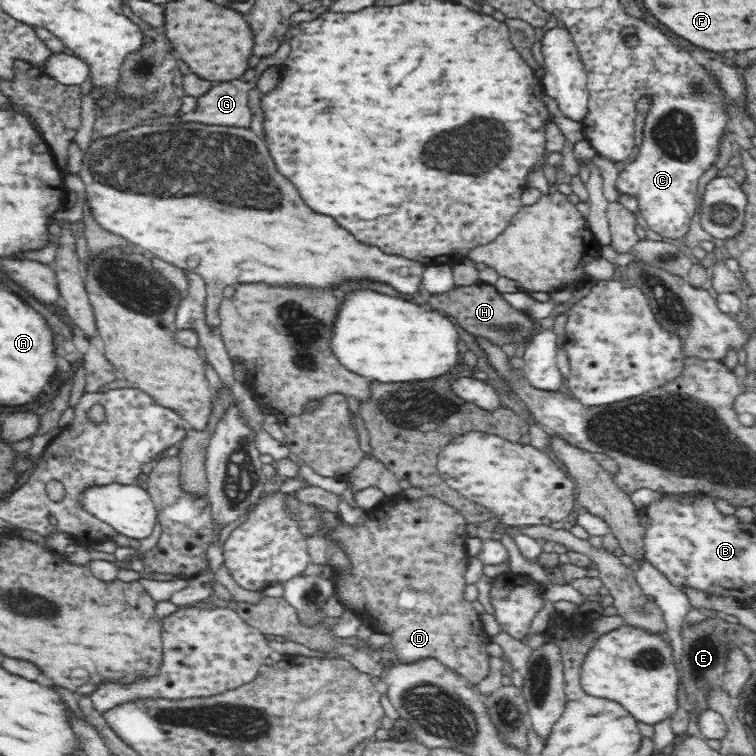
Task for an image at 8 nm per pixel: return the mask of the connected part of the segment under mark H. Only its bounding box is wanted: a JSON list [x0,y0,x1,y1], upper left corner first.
[426,281,536,347]

